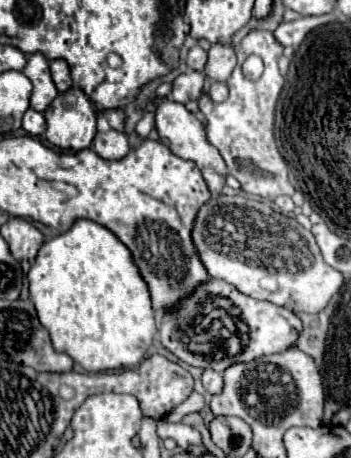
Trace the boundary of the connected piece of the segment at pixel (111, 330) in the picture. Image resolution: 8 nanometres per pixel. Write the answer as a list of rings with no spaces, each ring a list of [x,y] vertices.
[[[76,220],[70,230],[66,230],[64,234],[48,240],[42,244],[30,272],[28,272],[28,284],[30,284],[30,300],[38,312],[38,320],[42,322],[42,326],[48,330],[50,340],[54,350],[68,354],[76,364],[80,364],[86,372],[104,372],[104,370],[114,370],[114,368],[134,368],[142,362],[144,354],[148,352],[150,344],[152,344],[152,336],[156,332],[156,318],[154,318],[154,310],[150,306],[150,294],[148,294],[148,286],[142,280],[142,276],[138,274],[138,268],[132,262],[132,254],[130,250],[104,226],[92,222],[92,220]]]

